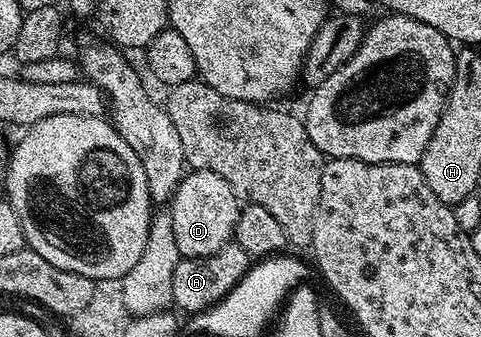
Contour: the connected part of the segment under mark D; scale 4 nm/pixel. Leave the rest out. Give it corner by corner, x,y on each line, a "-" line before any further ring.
190,170
176,188
173,198
168,203
168,212
172,216
172,232
176,236
176,248
180,248
183,258
203,258
220,252
226,242
231,241
236,228
240,200
228,188
228,180
216,176
216,172
207,170

